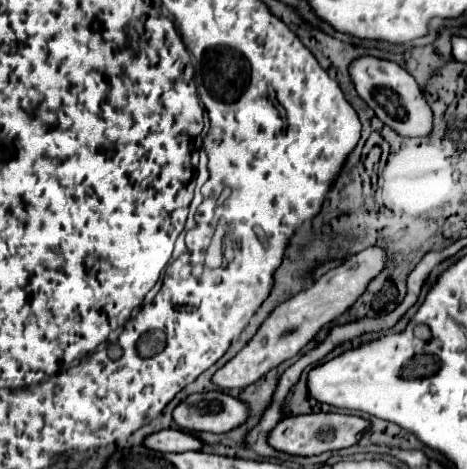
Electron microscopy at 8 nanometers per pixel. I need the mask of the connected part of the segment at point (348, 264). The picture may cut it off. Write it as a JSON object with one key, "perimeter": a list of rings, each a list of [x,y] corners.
{"perimeter":[[[382,248],[362,250],[350,256],[338,268],[328,270],[310,288],[298,292],[296,296],[276,306],[272,314],[262,322],[258,332],[252,336],[252,340],[232,360],[228,360],[222,368],[216,370],[216,374],[212,376],[212,384],[216,384],[222,390],[244,388],[256,382],[260,376],[264,376],[280,362],[296,356],[316,336],[316,332],[322,326],[332,322],[336,316],[340,316],[346,308],[350,308],[356,302],[356,298],[366,290],[368,282],[382,270],[382,266],[384,266]]]}

